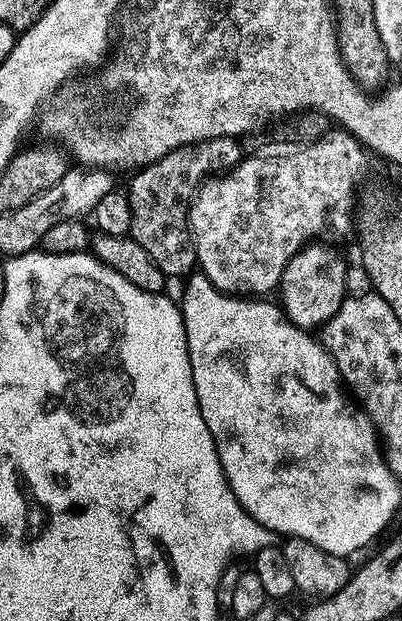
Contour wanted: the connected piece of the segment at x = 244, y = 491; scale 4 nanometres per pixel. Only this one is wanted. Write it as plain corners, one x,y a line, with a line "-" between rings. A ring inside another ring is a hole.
201,272
192,273
186,282
187,287
183,290
181,309
197,404
201,416
205,420
205,428
209,428
215,441
217,456
221,460
221,468
225,472
227,483
231,485
233,496
237,496
237,500
243,505
245,512
249,512
249,516
253,516
253,520
257,520
266,530
270,530
276,535
283,534
282,536
300,538
331,554
350,556
349,554
354,550
359,550
362,546
369,545
375,537
380,537
384,530
380,528
379,522
375,522
375,514
367,514
367,518
351,518
351,514
347,514
347,518
343,518
343,506
339,506
339,518
335,518
335,506
331,506
331,502
327,502
327,506
323,506
323,502
319,502
319,498
327,498
327,490
331,490
331,486
335,486
335,458
339,458
339,454
375,454
378,451
371,450
371,446
351,446
351,442
371,442
371,438
377,431
363,430
363,426
369,425
371,420
362,408
355,404
351,404
351,407
348,408
343,396
344,391
341,389
339,369
329,356
322,341
318,337
310,338
312,336
310,333
291,325
274,301
271,303
263,302
267,300
252,300
247,296
228,296
216,290

